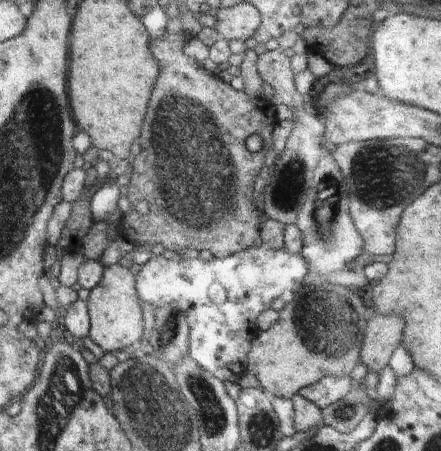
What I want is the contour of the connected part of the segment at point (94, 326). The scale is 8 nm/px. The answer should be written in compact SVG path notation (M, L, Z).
M120 263L105 267L100 282L90 291L87 307L90 317L89 337L107 352L129 351L144 334L144 320L140 310L139 296L136 296L137 282L134 274Z

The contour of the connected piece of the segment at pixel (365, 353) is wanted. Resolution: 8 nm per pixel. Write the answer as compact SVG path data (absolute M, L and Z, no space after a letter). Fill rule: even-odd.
M372 314L369 321L368 340L363 342L363 351L360 352L360 364L366 367L368 373L378 374L388 366L389 358L396 347L402 344L402 330L404 330L404 320L400 316L374 316Z

